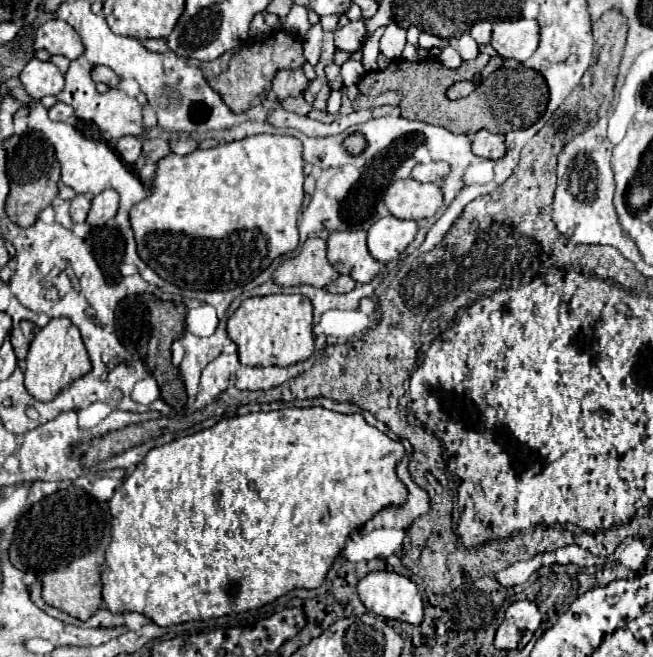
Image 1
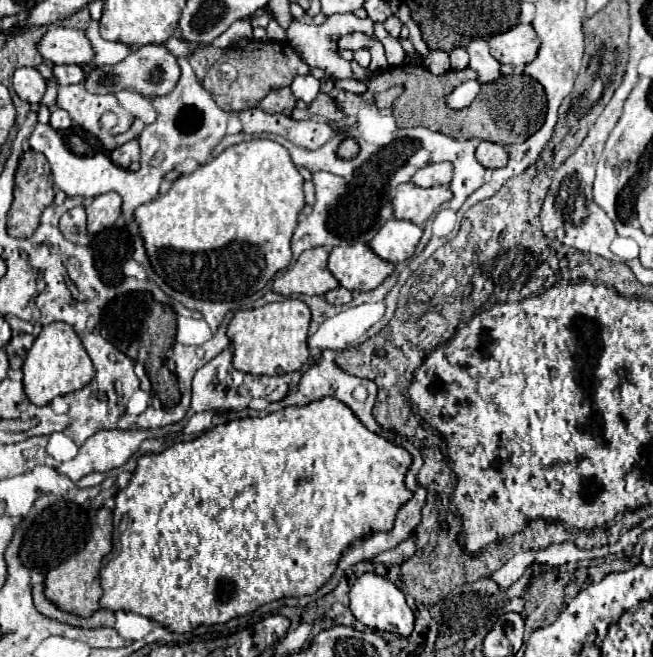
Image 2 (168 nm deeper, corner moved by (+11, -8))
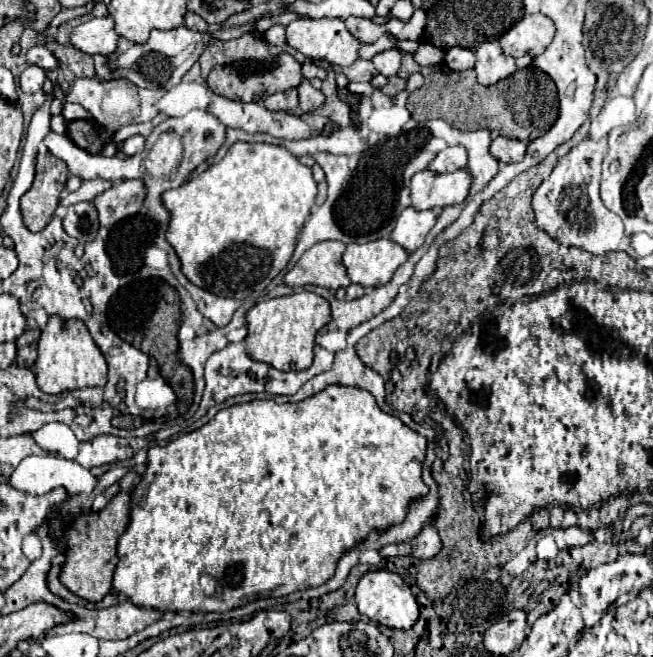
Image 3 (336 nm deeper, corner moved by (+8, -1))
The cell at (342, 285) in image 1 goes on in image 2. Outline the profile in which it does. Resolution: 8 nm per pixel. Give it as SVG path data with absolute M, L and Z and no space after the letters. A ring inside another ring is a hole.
M335 288L335 290L329 290L327 294L325 294L325 300L329 302L329 304L347 304L349 300L351 300L351 292L347 290L347 288Z

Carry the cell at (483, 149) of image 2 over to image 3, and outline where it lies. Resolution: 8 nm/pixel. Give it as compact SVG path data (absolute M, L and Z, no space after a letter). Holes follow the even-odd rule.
M496 135L490 145L490 153L502 163L518 163L524 159L526 143L518 141L518 139L508 139L508 137Z

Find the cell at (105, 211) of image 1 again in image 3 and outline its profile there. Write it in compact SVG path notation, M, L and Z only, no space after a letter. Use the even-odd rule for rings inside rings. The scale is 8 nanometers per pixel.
M140 179L118 181L108 191L94 199L102 227L112 227L118 221L136 215L142 209L146 197L146 185Z

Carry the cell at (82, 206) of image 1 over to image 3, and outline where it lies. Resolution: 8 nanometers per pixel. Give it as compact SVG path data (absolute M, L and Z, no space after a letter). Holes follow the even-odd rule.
M90 201L76 203L76 205L68 207L68 213L64 217L64 229L70 237L78 239L80 243L94 241L98 227L100 227L98 225L98 213Z

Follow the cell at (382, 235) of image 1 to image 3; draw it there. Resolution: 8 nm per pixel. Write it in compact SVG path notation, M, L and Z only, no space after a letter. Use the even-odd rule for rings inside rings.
M408 207L398 217L396 229L392 231L390 239L412 253L424 243L426 235L436 225L436 219L438 215L434 211L418 211L418 209Z

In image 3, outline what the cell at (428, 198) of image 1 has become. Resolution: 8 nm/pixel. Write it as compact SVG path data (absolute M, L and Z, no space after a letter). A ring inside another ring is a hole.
M430 169L420 171L412 177L410 183L412 207L422 211L464 203L470 187L472 175L468 169L458 169L454 173L432 173Z

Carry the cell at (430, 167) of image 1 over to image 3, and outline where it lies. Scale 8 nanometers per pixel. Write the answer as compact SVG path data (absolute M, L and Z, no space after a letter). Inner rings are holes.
M446 147L436 155L436 159L430 163L430 169L436 173L450 173L456 169L464 169L468 163L468 153L464 147Z

